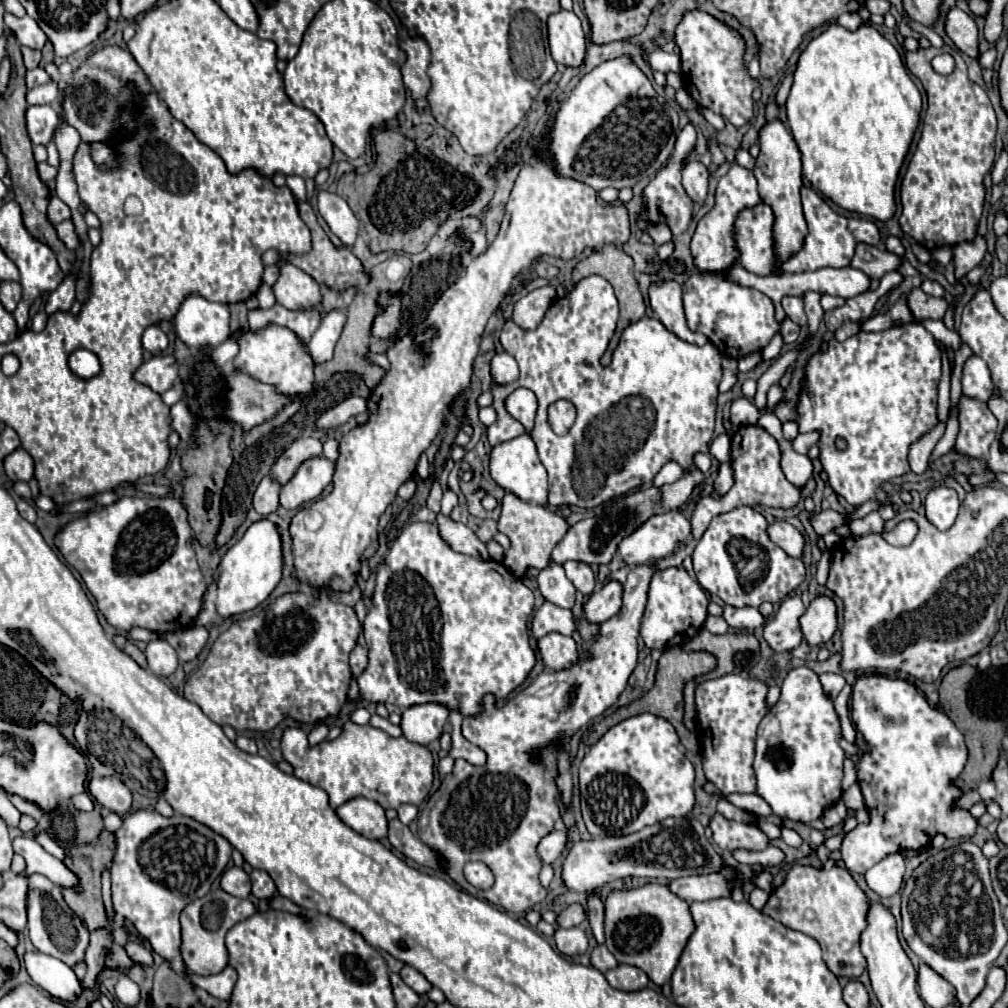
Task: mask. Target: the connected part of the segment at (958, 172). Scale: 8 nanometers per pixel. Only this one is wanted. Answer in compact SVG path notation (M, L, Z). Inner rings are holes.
M948 45L942 49L920 49L916 53L906 53L906 67L920 79L928 97L928 111L922 125L920 143L908 163L908 171L900 185L900 201L902 215L900 227L902 231L920 243L926 249L956 245L962 241L972 241L976 235L976 225L982 215L984 205L984 175L994 165L994 135L996 135L996 115L990 105L990 99L982 87L972 83L966 73L966 63L962 57L954 57L956 67L950 75L940 75L930 67L930 59L938 53L954 53Z

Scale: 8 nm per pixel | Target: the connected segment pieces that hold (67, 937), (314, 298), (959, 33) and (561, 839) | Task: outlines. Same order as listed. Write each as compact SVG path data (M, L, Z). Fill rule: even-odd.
M30 875L30 889L28 889L28 931L32 945L46 955L52 955L66 965L74 965L76 961L84 959L84 951L88 947L88 931L82 927L80 919L74 919L72 911L66 907L60 889L42 875ZM44 897L52 903L46 905Z
M286 263L274 283L276 301L286 309L312 309L320 301L320 285L302 269Z
M958 7L948 9L946 13L946 35L954 41L954 45L968 53L970 57L978 57L978 29L970 15L960 11Z
M550 831L542 841L538 843L538 857L542 865L554 865L554 861L562 855L566 847L566 835L564 831Z

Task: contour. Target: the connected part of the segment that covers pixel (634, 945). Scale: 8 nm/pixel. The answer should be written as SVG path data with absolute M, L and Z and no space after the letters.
M648 883L636 889L612 889L604 903L604 933L606 947L618 963L642 969L656 985L670 981L680 953L694 931L694 921L688 903L670 893L666 885Z

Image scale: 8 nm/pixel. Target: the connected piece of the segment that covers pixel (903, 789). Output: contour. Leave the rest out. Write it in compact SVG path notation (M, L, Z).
M864 675L854 683L850 715L868 743L868 753L858 759L858 785L864 795L870 823L856 825L842 841L840 853L848 871L866 873L890 853L918 851L926 847L938 833L944 833L948 839L970 839L976 833L978 819L974 819L970 811L956 807L956 801L964 791L958 789L954 781L968 761L968 751L962 733L946 713L930 707L924 695L908 681L884 675Z

